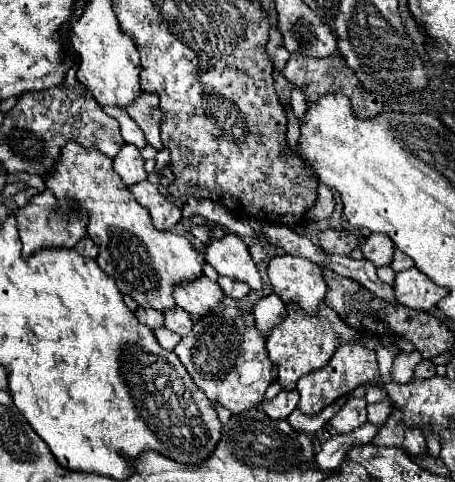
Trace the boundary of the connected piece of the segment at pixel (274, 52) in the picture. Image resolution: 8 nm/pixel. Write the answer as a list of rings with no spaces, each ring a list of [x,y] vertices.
[[[273,28],[271,34],[269,34],[269,42],[267,42],[267,52],[269,52],[269,58],[273,60],[273,66],[277,70],[281,70],[285,66],[285,62],[289,60],[289,50],[285,48],[283,44],[283,34],[279,28]]]

